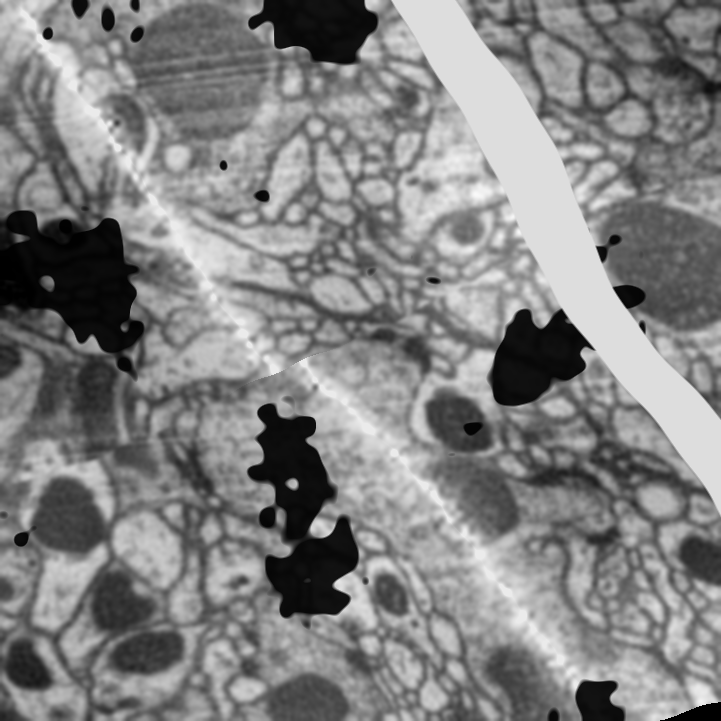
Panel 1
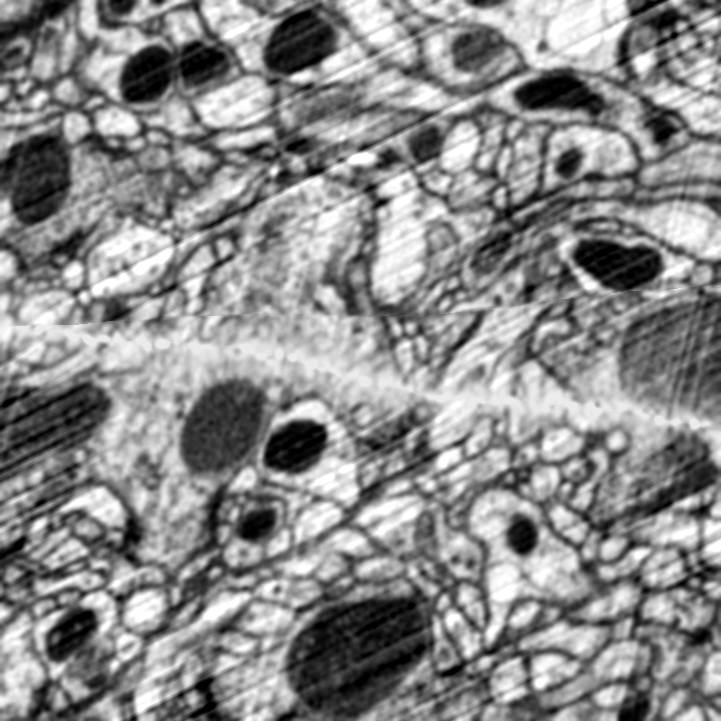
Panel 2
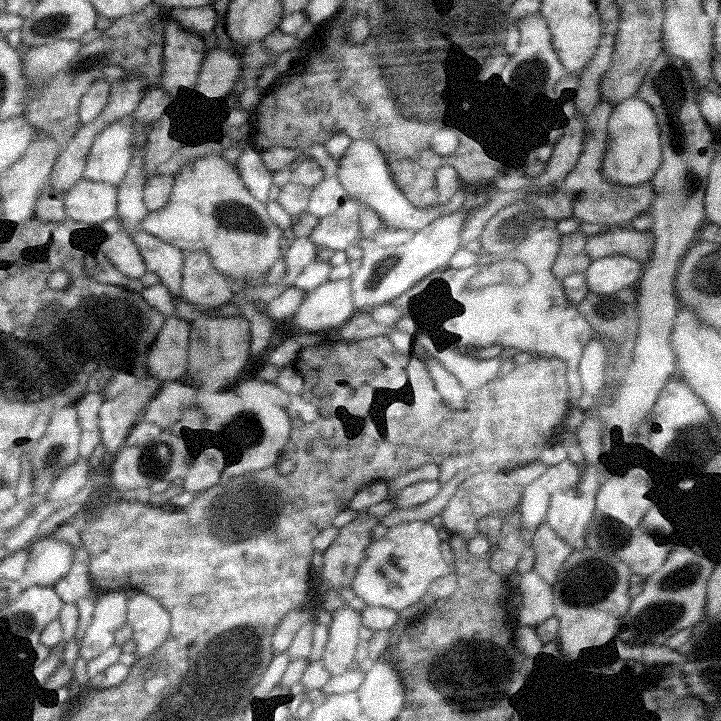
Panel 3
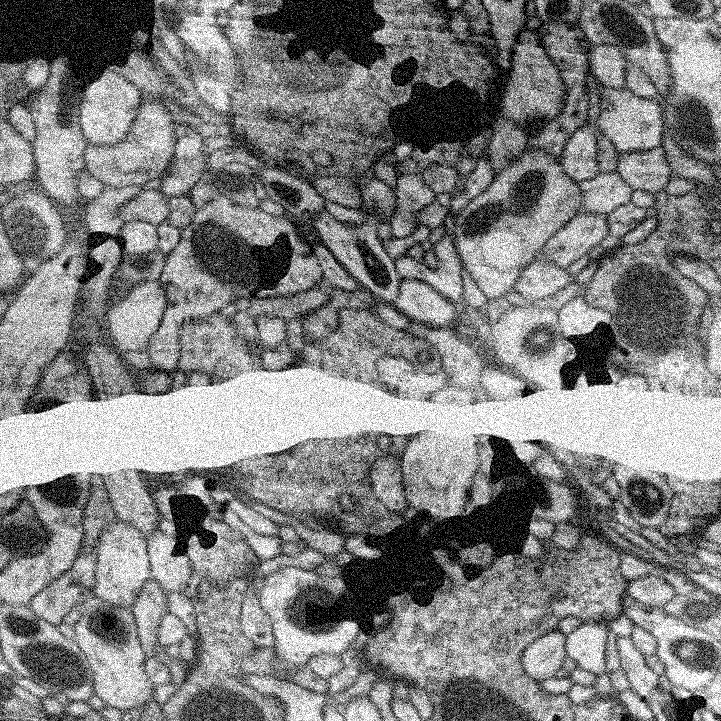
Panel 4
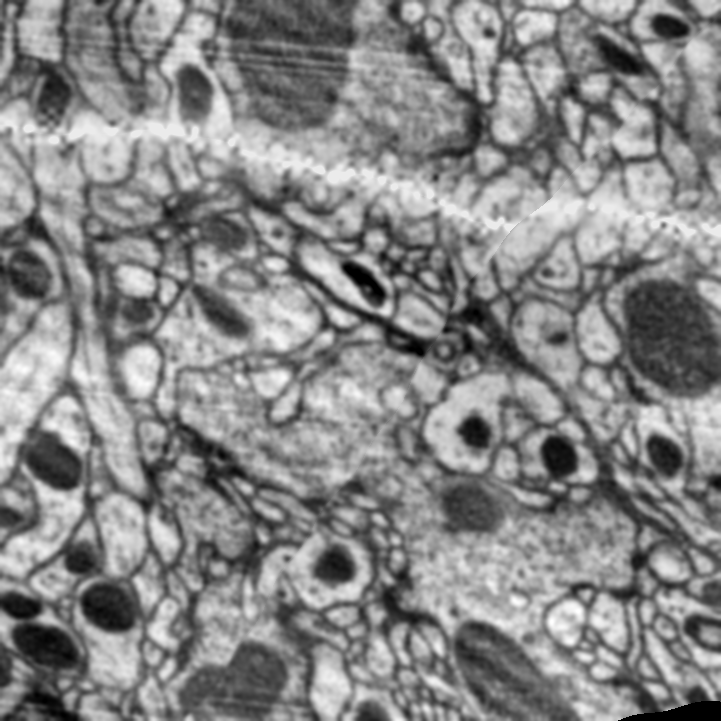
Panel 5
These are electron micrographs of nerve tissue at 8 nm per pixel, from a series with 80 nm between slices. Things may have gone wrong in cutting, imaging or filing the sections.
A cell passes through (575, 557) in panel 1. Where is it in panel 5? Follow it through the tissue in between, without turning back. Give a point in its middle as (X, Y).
(566, 622)

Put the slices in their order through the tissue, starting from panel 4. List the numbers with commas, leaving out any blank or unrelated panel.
4, 5, 3, 2, 1

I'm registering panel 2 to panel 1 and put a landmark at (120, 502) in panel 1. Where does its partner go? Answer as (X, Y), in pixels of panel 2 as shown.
(297, 91)

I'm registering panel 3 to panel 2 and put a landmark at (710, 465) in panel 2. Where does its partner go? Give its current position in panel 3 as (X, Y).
(330, 40)

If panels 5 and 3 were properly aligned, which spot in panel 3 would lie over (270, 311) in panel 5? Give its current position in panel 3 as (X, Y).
(471, 305)

